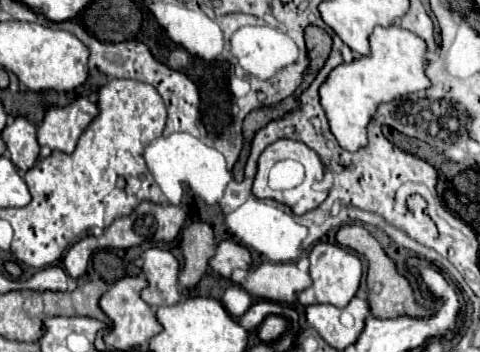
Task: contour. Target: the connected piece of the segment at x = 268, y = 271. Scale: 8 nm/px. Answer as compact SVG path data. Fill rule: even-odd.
M264 261L260 267L248 271L246 279L240 285L252 297L278 303L294 303L296 295L308 289L310 283L312 283L310 275L300 271L296 263Z

